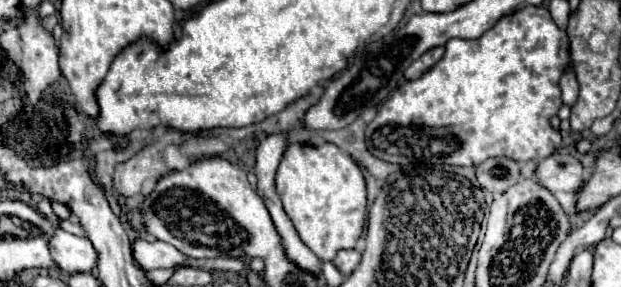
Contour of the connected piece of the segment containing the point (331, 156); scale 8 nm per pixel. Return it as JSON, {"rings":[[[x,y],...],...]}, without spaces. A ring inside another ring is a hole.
{"rings":[[[292,143],[276,171],[276,191],[300,239],[320,261],[334,261],[340,249],[354,249],[366,225],[366,179],[350,155],[334,143],[312,147]]]}

